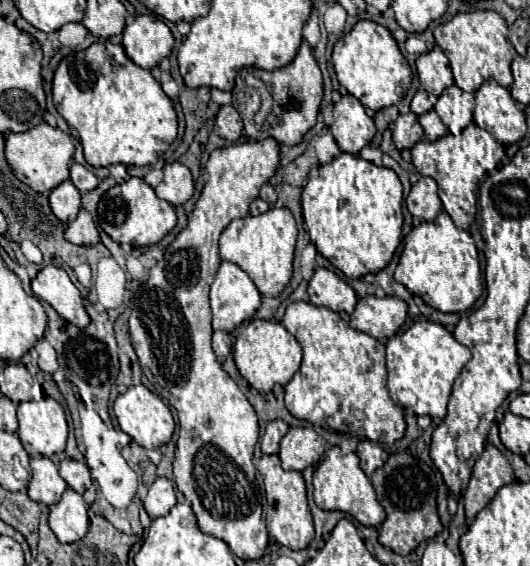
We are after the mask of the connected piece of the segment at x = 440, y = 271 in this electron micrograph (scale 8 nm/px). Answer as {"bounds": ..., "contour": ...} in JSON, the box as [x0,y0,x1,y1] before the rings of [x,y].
{"bounds":[394,212,482,312],"contour":[[[440,212],[436,222],[422,222],[410,230],[410,234],[406,234],[394,278],[440,312],[466,312],[482,294],[482,274],[476,244],[466,230],[454,226],[446,212]]]}

